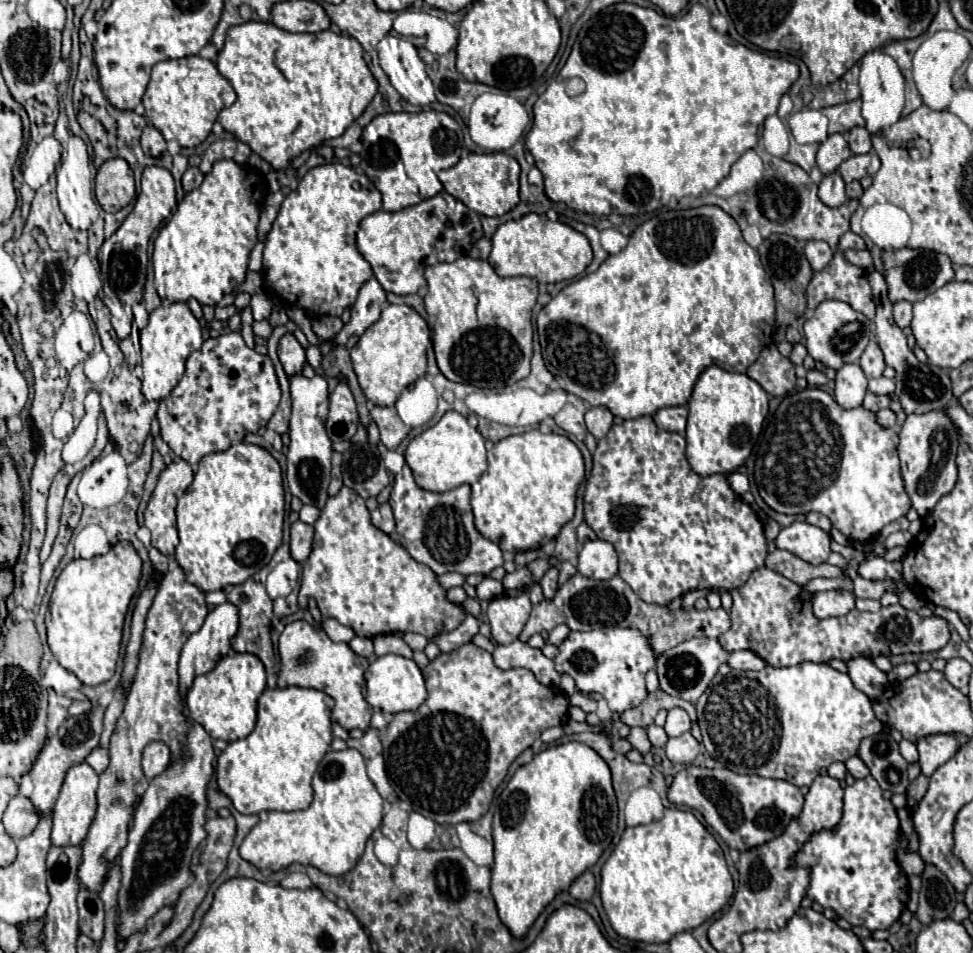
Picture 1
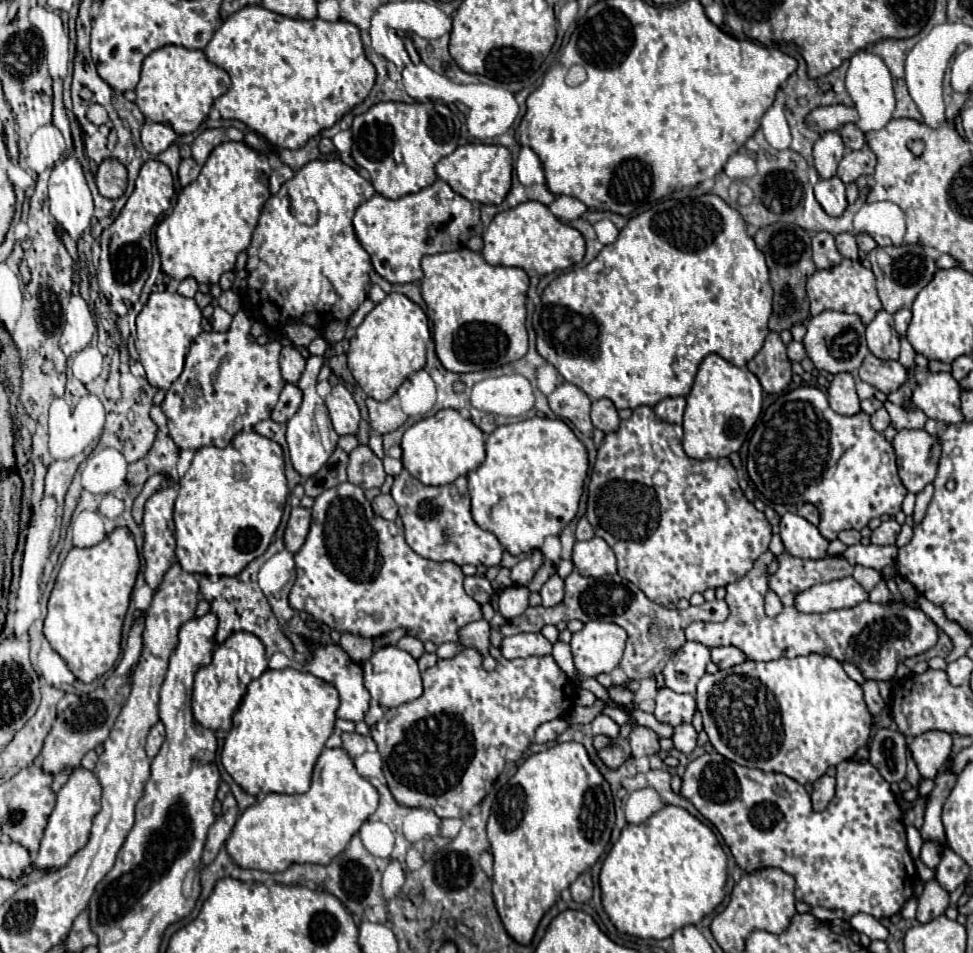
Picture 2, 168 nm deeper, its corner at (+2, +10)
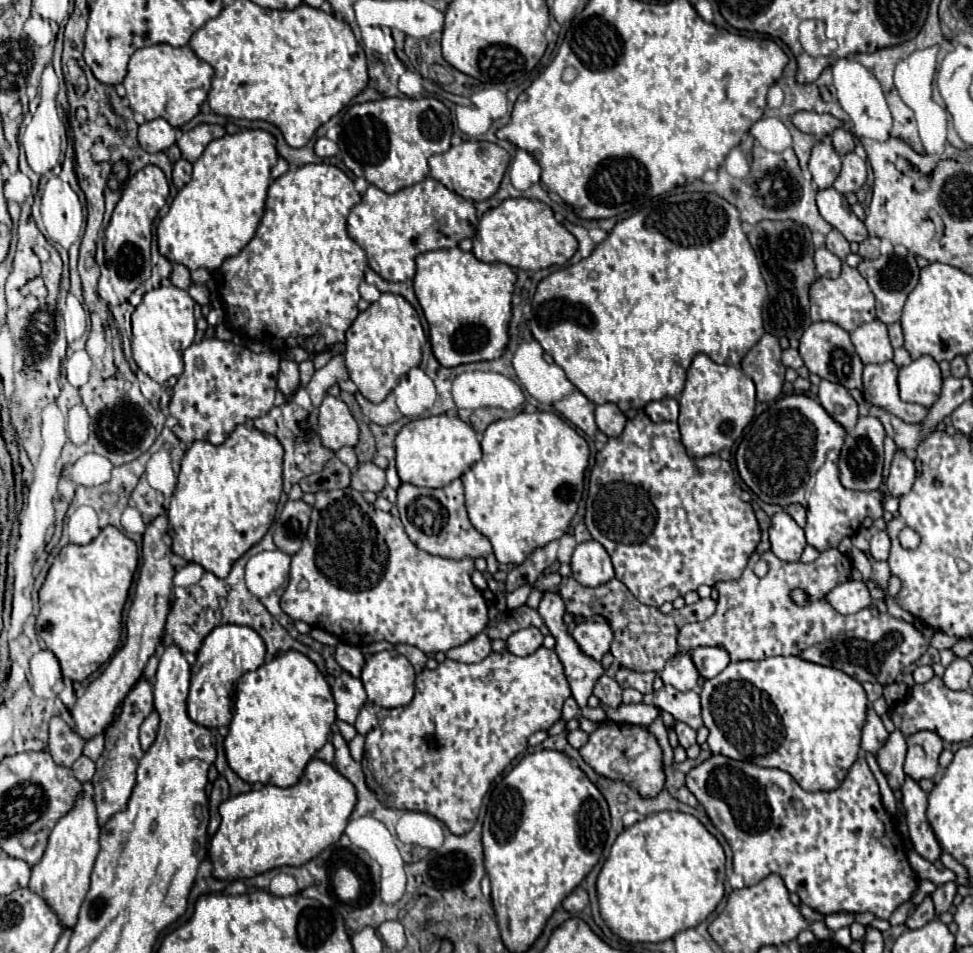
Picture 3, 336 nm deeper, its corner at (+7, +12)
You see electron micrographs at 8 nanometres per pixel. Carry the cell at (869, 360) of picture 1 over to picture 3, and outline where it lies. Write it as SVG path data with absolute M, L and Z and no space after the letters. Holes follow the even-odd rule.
M889 360L883 364L867 364L863 370L863 396L867 402L889 410L909 424L919 424L927 416L927 410L917 404L907 404L899 398L897 390L899 368Z

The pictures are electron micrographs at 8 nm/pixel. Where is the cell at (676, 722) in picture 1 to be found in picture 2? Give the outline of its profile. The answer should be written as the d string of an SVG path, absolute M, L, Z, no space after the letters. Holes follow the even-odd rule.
M670 688L658 690L656 696L656 710L654 716L660 722L678 726L678 724L690 724L696 712L696 700L694 696L676 694Z

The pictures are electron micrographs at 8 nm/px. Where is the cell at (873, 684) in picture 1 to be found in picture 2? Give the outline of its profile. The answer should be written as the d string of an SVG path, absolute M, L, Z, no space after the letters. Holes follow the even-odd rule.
M866 680L866 682L862 684L862 688L864 688L864 700L866 700L866 706L868 706L870 714L872 714L874 718L878 718L880 712L882 712L882 708L884 708L884 700L880 698L878 684L876 684L874 680Z

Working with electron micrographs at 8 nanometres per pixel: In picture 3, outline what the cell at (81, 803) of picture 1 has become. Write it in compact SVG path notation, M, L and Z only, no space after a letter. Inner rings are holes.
M83 782L81 794L75 798L73 808L63 818L59 818L59 822L51 830L43 858L33 866L29 880L29 888L49 902L49 906L57 912L61 924L67 928L73 928L77 922L77 910L89 890L89 876L97 854L99 826L95 812L95 794L91 782Z

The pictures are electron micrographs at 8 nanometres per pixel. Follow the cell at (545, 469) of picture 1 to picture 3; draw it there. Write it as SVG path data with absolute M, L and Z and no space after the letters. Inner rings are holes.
M521 412L513 418L507 418L507 420L497 420L493 424L487 426L487 430L483 432L483 440L481 440L481 448L483 448L483 458L479 462L475 462L471 466L471 471L465 473L461 480L463 486L465 486L465 504L467 504L467 514L469 514L469 520L471 524L489 538L491 546L493 546L493 554L497 556L497 560L501 564L521 564L525 562L525 558L537 548L537 546L545 546L549 544L551 540L557 540L561 538L567 528L569 528L569 522L571 518L575 516L577 512L577 506L581 502L581 496L583 496L583 478L585 478L585 468L589 464L589 446L587 442L569 426L565 424L557 414L553 412L535 412L535 414L527 414L527 412Z

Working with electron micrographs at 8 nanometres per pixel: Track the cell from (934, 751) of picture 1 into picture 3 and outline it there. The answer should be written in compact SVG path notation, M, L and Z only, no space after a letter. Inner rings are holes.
M917 732L907 738L905 774L913 780L933 778L939 770L939 754L943 752L943 740L935 732Z

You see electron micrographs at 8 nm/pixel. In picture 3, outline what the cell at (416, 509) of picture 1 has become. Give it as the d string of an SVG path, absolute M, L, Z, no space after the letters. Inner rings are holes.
M453 480L443 488L419 488L401 482L401 486L397 488L397 508L411 542L433 556L451 558L451 560L461 560L461 558L475 560L475 558L487 558L493 552L489 538L477 532L469 522L463 502L461 480Z

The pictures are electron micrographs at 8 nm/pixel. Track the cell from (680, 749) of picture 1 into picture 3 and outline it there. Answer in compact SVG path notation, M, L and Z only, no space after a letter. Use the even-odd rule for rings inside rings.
M677 722L677 724L675 724L675 732L677 732L679 744L681 744L683 748L689 748L691 744L695 744L695 730L693 730L691 726L687 726L687 724L683 724L683 722Z

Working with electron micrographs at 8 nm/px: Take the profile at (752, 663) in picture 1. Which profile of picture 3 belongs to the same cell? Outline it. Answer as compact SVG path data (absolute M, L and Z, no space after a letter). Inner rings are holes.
M697 648L689 652L693 654L693 662L703 678L717 676L729 664L729 654L723 648Z

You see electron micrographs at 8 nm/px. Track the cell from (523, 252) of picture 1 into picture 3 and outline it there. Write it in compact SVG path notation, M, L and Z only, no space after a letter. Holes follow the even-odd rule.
M507 198L497 208L491 208L479 220L473 236L473 254L481 262L503 262L519 270L541 270L563 266L577 252L577 238L555 220L553 210L529 198Z

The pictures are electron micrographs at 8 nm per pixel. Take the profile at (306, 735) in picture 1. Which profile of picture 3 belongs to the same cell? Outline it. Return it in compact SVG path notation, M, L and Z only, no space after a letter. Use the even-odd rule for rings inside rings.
M291 650L241 676L231 714L233 718L223 742L227 764L231 766L231 770L249 784L273 784L289 788L299 782L307 762L327 742L331 724L335 722L335 702L331 696L331 688L323 680L323 674L319 674L317 666L307 656Z

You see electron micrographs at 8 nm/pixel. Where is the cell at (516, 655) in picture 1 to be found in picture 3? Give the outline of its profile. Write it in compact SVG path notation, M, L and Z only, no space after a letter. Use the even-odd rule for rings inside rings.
M533 626L517 630L507 638L507 650L515 656L529 656L543 644L543 634Z

